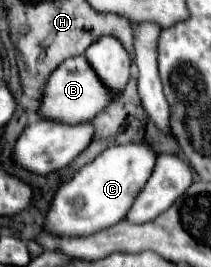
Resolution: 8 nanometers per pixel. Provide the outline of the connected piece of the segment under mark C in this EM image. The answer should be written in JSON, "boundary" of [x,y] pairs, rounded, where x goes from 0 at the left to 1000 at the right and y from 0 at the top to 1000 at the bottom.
{"boundary":[[[569,539],[502,554],[464,592],[360,644],[341,674],[294,689],[218,794],[209,869],[265,891],[427,884],[464,861],[559,839],[720,652],[739,577],[673,539]]]}

